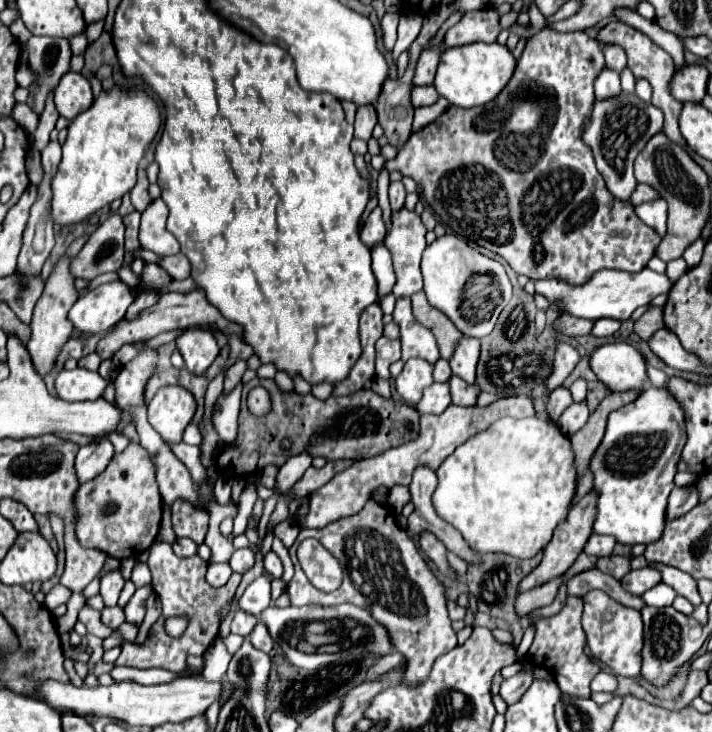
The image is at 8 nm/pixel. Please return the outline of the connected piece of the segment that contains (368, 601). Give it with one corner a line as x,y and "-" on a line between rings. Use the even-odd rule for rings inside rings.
369,500
355,516
341,518
319,530
301,530
295,544
291,546
291,560
295,564
295,576
289,582
291,606
335,606
349,602
369,610
371,616
389,630
397,652
407,658
407,680
411,684
427,678
433,660
457,646
457,636
447,616
445,588
427,566
413,538
409,538
407,532
397,526
395,516
387,506
-
305,538
317,538
341,562
345,578
341,588
335,592
325,594
317,590
303,574
295,552

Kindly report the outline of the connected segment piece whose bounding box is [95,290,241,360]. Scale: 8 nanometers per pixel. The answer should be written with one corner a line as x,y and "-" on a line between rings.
193,290
189,294
181,294
181,292
163,294
161,300
157,300
157,304
153,304
153,308
149,308
149,312
141,312
141,316
137,316
137,320
121,320
121,324
117,324
117,328
113,328
109,334
105,334
101,338
95,352
101,356
101,360
109,360
125,344
137,344
137,340
149,340
149,338
155,338
161,332
181,330
181,328
195,326
195,324
207,326
211,322
215,322
225,334
241,334
241,326
225,320
221,316
221,312
207,302
207,298
201,290

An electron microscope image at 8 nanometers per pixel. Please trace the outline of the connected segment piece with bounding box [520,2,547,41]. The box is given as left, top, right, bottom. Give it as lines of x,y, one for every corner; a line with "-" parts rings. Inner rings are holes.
534,2
529,6
528,15
530,18
531,29
520,37
520,39
525,41
528,41
547,25
544,16
539,12
539,9
535,6

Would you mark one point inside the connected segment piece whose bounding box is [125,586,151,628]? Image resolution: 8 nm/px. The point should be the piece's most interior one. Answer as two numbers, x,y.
134,611

